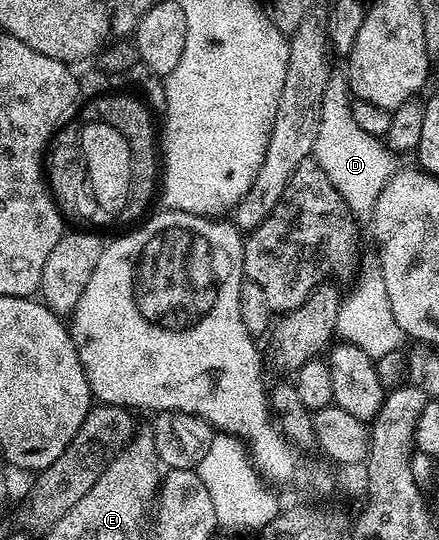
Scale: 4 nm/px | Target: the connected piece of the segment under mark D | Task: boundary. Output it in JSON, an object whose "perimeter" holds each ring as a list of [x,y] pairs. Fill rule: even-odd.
{"perimeter":[[[329,74],[326,81],[326,97],[322,97],[318,137],[314,148],[314,157],[322,169],[326,169],[326,177],[330,177],[330,185],[338,189],[342,201],[346,203],[353,216],[371,216],[374,205],[378,201],[378,193],[392,180],[398,170],[397,159],[385,144],[375,139],[370,133],[358,129],[352,112],[353,96],[348,90],[348,80],[343,74]]]}

